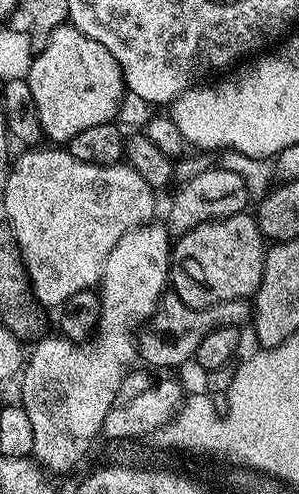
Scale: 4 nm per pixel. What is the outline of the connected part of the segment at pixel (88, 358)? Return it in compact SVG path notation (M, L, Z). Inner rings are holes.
M157 220L150 221L148 224L143 226L136 226L131 232L127 232L119 240L119 244L115 244L115 248L111 248L111 256L107 256L107 264L105 265L105 271L101 274L101 281L99 283L99 293L101 296L101 319L97 322L97 329L95 331L95 341L86 348L81 344L67 344L65 339L60 336L45 336L36 343L37 346L28 355L27 361L23 366L23 373L20 375L19 381L21 380L21 398L19 398L19 405L24 408L27 412L27 416L31 416L31 424L35 428L35 448L32 452L32 457L36 459L38 463L46 471L52 472L54 470L57 474L65 474L72 466L77 466L85 458L85 453L93 446L93 441L99 438L101 434L101 425L103 420L107 416L107 412L116 400L116 393L119 392L119 386L123 382L123 378L129 374L131 367L134 365L135 359L138 357L139 350L135 345L135 338L133 342L133 324L135 322L141 322L145 317L152 315L157 309L158 302L161 301L162 294L166 291L167 283L169 282L169 263L171 261L171 235L169 233L168 225L162 224L161 226L157 223Z

